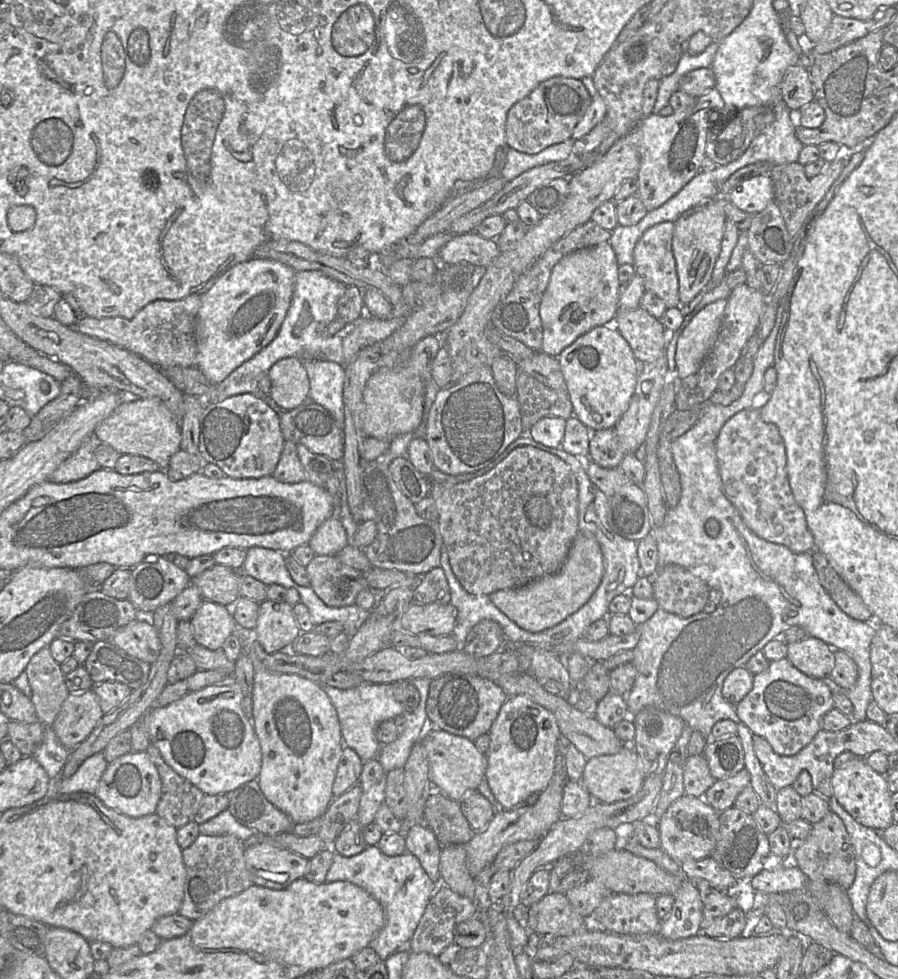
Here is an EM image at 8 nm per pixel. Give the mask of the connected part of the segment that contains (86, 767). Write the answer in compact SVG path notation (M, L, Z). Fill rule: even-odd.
M102 752L87 758L69 778L61 782L52 782L52 791L68 794L73 792L86 792L95 794L101 776L108 766Z

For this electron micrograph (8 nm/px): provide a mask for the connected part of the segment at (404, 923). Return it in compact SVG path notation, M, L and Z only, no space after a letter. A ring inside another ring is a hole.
M366 845L361 853L351 857L345 857L335 852L325 882L335 881L348 881L355 884L382 905L385 912L385 924L369 943L381 961L385 961L394 952L408 946L427 904L438 886L430 880L417 857L411 853L387 856L376 845Z

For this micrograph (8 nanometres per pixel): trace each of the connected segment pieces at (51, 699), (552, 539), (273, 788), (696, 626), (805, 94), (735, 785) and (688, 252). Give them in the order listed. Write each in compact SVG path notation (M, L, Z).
M50 645L31 658L25 673L38 721L44 726L51 726L70 693L65 685L61 666L51 655Z
M530 445L513 449L494 468L471 480L459 483L431 483L429 495L433 498L438 512L438 525L443 544L447 549L451 568L463 588L470 594L489 595L495 591L522 587L545 575L556 573L565 562L578 528L578 483L570 466L556 455Z
M235 621L233 634L240 641L242 653L251 659L254 669L251 696L252 724L262 753L261 770L257 777L260 789L266 799L288 815L294 824L305 823L322 817L334 798L332 787L341 752L345 746L336 709L322 689L323 684L315 683L295 674L268 671L263 665L263 658L266 654L256 639L254 629L246 629Z
M778 307L778 309L777 309L776 323L775 323L775 325L774 325L772 331L770 332L769 336L768 336L768 337L765 339L765 341L762 343L762 345L760 346L758 352L756 353L755 357L753 358L753 372L752 372L752 375L751 375L751 377L749 378L749 380L747 381L747 383L745 384L744 391L743 391L741 397L740 397L738 400L733 401L733 402L732 402L731 404L729 404L729 405L715 405L715 404L713 404L713 403L711 403L711 402L705 402L705 403L702 404L701 406L694 406L694 407L700 407L700 417L699 417L698 421L696 422L696 424L695 424L691 429L689 429L687 432L685 432L683 435L681 435L680 437L678 437L677 439L675 439L675 440L672 442L672 455L673 455L673 459L674 459L674 463L675 463L675 465L676 465L676 468L677 468L677 470L678 470L678 472L679 472L680 483L681 483L681 496L680 496L680 500L679 500L678 504L677 504L674 508L668 508L667 513L666 513L666 516L665 516L665 519L664 519L664 523L662 524L662 526L660 526L660 527L654 527L654 528L653 528L653 535L654 535L654 537L655 537L655 539L656 539L657 547L658 547L658 568L663 568L663 567L665 567L666 565L669 565L669 564L676 564L676 565L682 566L682 567L684 567L684 568L686 568L686 569L688 569L692 574L694 574L694 575L700 577L703 581L705 581L705 583L706 583L710 588L717 588L717 589L719 589L719 590L721 591L721 593L722 593L722 597L721 597L720 602L717 604L716 609L715 609L713 612L711 612L711 613L706 613L706 612L704 612L704 611L701 611L700 613L695 614L695 615L693 615L693 616L691 616L691 617L689 617L689 618L683 618L683 617L678 616L678 615L676 615L676 614L673 614L673 613L667 612L667 611L664 610L663 608L659 607L659 608L657 609L657 611L653 614L653 616L652 616L651 618L649 618L647 621L643 622L642 624L637 625L637 627L638 627L638 629L639 629L639 633L640 633L640 639L639 639L637 645L635 646L635 648L633 649L633 652L634 652L634 658L633 658L633 660L631 661L631 663L632 663L632 664L635 666L635 668L637 669L637 676L636 676L636 679L635 679L635 682L634 682L634 685L633 685L632 689L630 690L630 692L628 693L628 695L626 696L626 703L627 703L627 706L628 706L628 716L629 716L629 717L630 717L630 716L633 716L633 715L635 715L636 713L638 713L639 711L641 711L642 709L644 709L644 708L646 708L646 707L654 707L654 708L660 709L660 710L662 710L662 711L668 712L668 713L670 713L670 714L672 714L672 715L675 715L675 716L678 716L678 717L682 718L687 726L689 726L689 727L692 728L693 730L697 730L697 731L701 732L701 734L707 739L707 742L711 739L711 730L712 730L713 725L714 725L716 722L718 722L719 720L721 720L721 719L731 719L731 720L733 720L736 724L738 724L739 722L741 722L741 720L739 719L739 717L738 717L738 715L737 715L735 705L729 703L729 702L723 697L723 695L722 695L722 686L723 686L723 682L724 682L726 676L727 676L732 670L734 670L735 668L738 668L738 667L745 667L746 664L747 664L747 662L749 661L749 659L750 659L754 654L756 654L756 653L757 653L758 651L760 651L760 650L762 651L763 647L764 647L769 641L771 641L772 639L780 638L781 635L782 635L782 633L783 633L785 630L787 630L788 628L790 628L791 626L800 626L800 627L802 627L803 629L805 629L805 630L807 631L807 633L808 633L811 637L821 639L823 642L825 642L827 645L829 645L829 646L830 646L831 648L833 648L834 650L842 650L842 651L846 652L846 653L847 653L850 657L852 657L852 659L855 661L855 663L856 663L856 665L857 665L857 667L858 667L858 677L857 677L857 680L856 680L855 684L854 684L852 687L850 687L849 689L844 689L844 690L846 690L846 695L847 695L847 697L850 699L850 701L852 702L852 705L853 705L853 713L852 713L852 716L851 716L851 718L852 718L853 721L864 721L864 720L867 719L867 717L866 717L866 710L867 710L867 707L868 707L869 703L873 700L873 697L872 697L872 691L871 691L870 644L871 644L871 641L872 641L872 639L873 639L873 637L874 637L874 635L875 635L875 632L876 632L876 623L878 623L878 622L876 622L876 621L863 622L863 621L860 621L860 620L857 620L857 619L851 618L851 617L848 616L845 612L843 612L843 611L839 608L839 606L833 601L833 599L829 596L829 594L826 592L826 590L823 588L823 586L821 585L821 583L820 583L820 581L819 581L819 578L818 578L818 574L817 574L817 572L816 572L816 570L815 570L815 568L814 568L814 566L813 566L812 553L794 553L794 552L792 552L790 549L788 549L786 546L784 546L784 545L782 545L782 544L772 543L772 542L766 541L766 540L764 540L764 539L758 537L756 534L754 534L754 533L753 533L753 532L752 532L752 531L751 531L746 525L745 525L745 523L743 522L743 520L742 520L742 518L741 518L741 516L740 516L738 510L737 510L737 509L734 507L734 505L733 505L733 504L732 504L732 503L731 503L731 502L725 497L725 495L724 495L724 493L723 493L723 484L722 484L722 480L721 480L721 477L720 477L719 466L718 466L718 459L717 459L717 452L716 452L717 439L718 439L718 436L719 436L720 430L721 430L721 428L724 426L724 424L725 424L725 423L726 423L726 422L727 422L732 416L734 416L735 414L737 414L738 412L740 412L740 411L742 411L742 410L744 410L744 409L751 408L751 407L752 407L752 404L753 404L753 401L754 401L754 398L756 397L756 399L758 399L758 398L760 397L760 395L758 395L758 394L761 394L762 391L764 391L764 375L765 375L765 372L767 371L767 369L768 369L770 366L773 366L773 365L774 365L774 351L775 351L776 339L777 339L777 336L778 336L778 334L779 334L779 331L780 331L780 325L781 325L781 322L782 322L782 318L781 318L781 313L780 313L780 311L779 311L779 307Z
M801 64L790 66L781 83L782 99L794 113L814 100L809 69Z
M744 767L733 776L715 780L703 797L715 810L722 812L734 806L739 793L748 786L750 786L750 774Z
M723 196L700 201L674 221L672 252L676 262L679 298L682 304L692 301L708 285L712 277L716 260L720 254L724 225L727 220L725 204L726 197Z

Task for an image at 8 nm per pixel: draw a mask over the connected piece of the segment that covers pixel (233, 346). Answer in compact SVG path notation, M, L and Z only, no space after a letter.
M253 257L226 270L214 285L201 295L195 329L196 367L212 384L219 384L225 380L275 338L291 303L295 274L293 268L280 261Z

